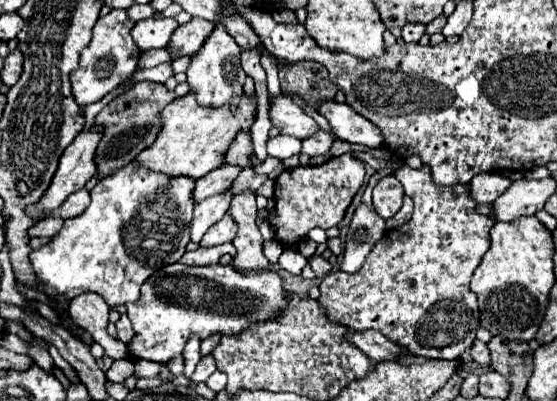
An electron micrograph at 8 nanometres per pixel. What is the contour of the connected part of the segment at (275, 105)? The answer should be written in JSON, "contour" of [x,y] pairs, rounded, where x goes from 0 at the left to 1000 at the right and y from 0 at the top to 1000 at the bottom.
{"contour":[[[513,237],[481,242],[481,252],[485,252],[485,302],[488,302],[488,317],[503,322],[503,332],[524,337],[524,342],[535,342],[535,347],[549,347],[549,342],[557,342],[571,322],[567,302],[560,292],[553,292]]]}

